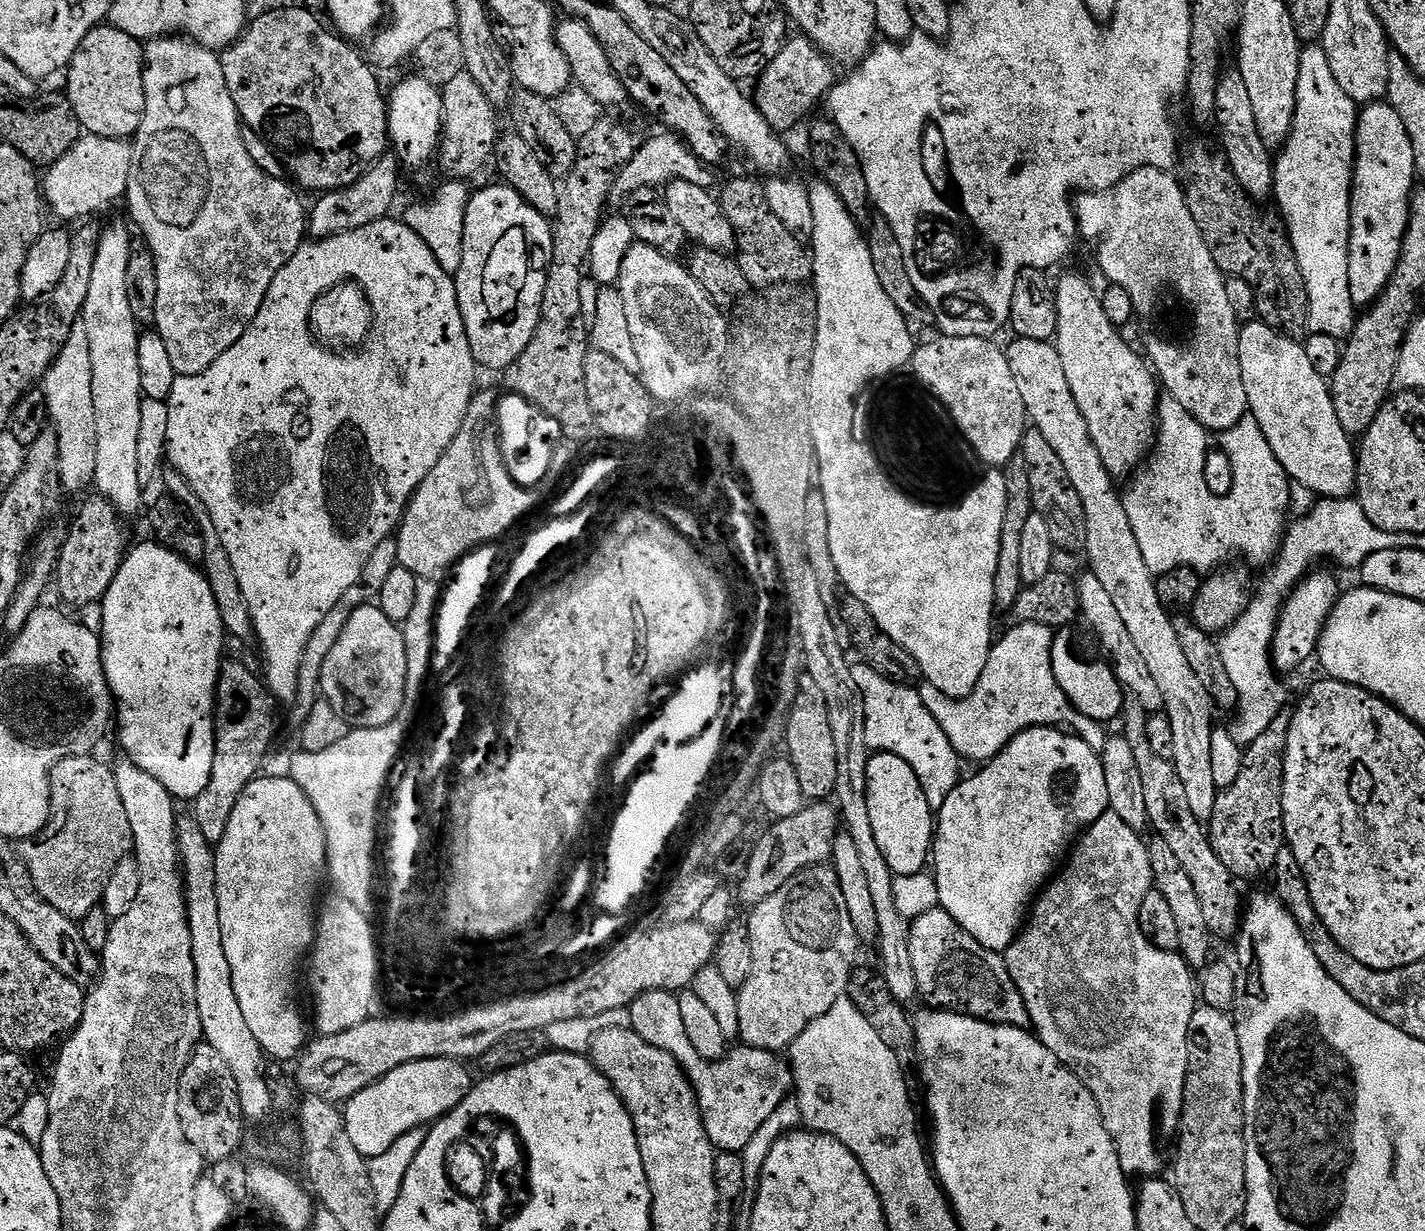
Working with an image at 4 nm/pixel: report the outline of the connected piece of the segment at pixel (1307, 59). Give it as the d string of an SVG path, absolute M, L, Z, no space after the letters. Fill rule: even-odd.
M1312 42L1301 51L1300 69L1298 70L1298 90L1296 91L1296 113L1292 123L1292 133L1285 141L1283 148L1279 149L1275 157L1276 186L1274 189L1274 201L1280 209L1279 215L1286 221L1286 231L1292 240L1294 254L1298 258L1298 266L1302 270L1302 278L1308 287L1308 332L1312 334L1326 334L1330 338L1343 341L1351 336L1352 329L1358 319L1357 305L1350 298L1350 274L1348 273L1348 243L1350 242L1350 210L1352 209L1352 169L1356 159L1356 126L1358 123L1358 105L1350 99L1346 90L1338 86L1334 78L1334 70L1330 70L1330 58L1326 58L1326 50L1319 43Z

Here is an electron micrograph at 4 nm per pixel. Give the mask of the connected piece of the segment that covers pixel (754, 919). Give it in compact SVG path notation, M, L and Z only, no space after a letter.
M817 866L798 873L766 902L751 909L752 917L746 920L750 950L754 953L754 966L750 978L736 993L738 998L739 1039L749 1048L761 1048L779 1053L780 1048L791 1049L792 1044L834 1002L847 993L852 973L857 967L856 947L858 941L854 922L846 910L846 898L842 898L842 886L838 886L836 871L830 866Z

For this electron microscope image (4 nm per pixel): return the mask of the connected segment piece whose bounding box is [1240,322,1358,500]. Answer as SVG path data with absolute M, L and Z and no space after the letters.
M1248 322L1240 330L1240 361L1242 382L1246 382L1248 410L1262 428L1271 450L1285 468L1288 479L1299 487L1309 488L1317 497L1342 500L1351 497L1356 490L1356 457L1353 437L1342 430L1338 414L1334 414L1334 402L1329 381L1306 358L1306 350L1299 339L1283 336L1269 324Z

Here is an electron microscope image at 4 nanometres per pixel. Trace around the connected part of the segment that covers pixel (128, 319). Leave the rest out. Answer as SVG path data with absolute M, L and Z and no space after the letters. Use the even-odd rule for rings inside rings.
M112 224L100 233L94 274L90 277L90 294L86 294L82 313L82 327L90 342L90 362L94 366L94 419L98 422L98 466L94 488L115 506L121 517L129 518L140 508L142 491L138 478L142 393L138 374L141 333L134 310L130 310L130 298L126 298L126 266L130 266L134 241L128 233L129 225L125 224Z

